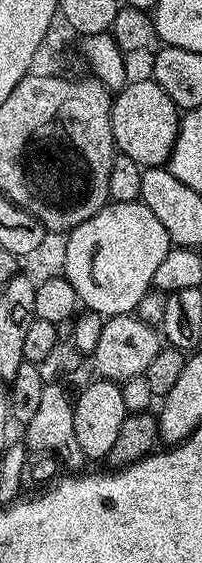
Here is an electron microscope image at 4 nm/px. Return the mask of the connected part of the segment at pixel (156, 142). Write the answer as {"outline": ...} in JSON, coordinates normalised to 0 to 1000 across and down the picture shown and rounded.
{"outline":[[[658,142],[574,162],[550,192],[559,258],[594,272],[649,277],[649,284],[668,284],[668,291],[708,298],[817,295],[832,290],[891,217],[896,202],[881,188],[847,178],[847,171],[827,171],[827,163],[807,163],[782,146]]]}

